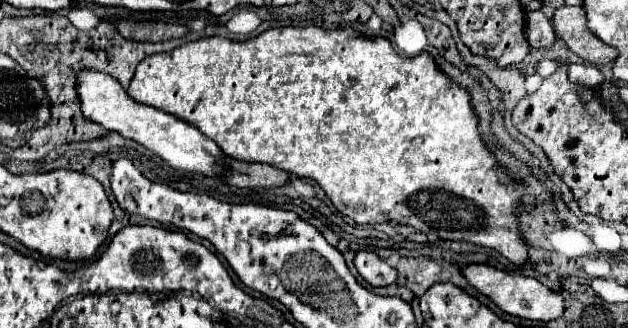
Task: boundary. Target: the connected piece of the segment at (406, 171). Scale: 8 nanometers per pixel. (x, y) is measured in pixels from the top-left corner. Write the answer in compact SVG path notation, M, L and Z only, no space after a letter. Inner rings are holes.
M306 26L306 28L272 28L262 32L256 38L250 40L228 40L228 38L202 38L190 44L184 44L172 52L164 54L152 54L144 58L128 88L130 98L138 100L140 104L150 104L162 112L174 114L176 118L188 120L194 128L202 130L202 134L210 140L214 140L228 156L246 160L246 162L258 162L258 164L270 164L278 170L290 172L298 178L310 178L318 182L332 204L346 216L350 216L356 224L384 224L384 222L398 222L408 224L424 234L436 232L440 240L456 240L456 242L472 242L478 246L492 248L506 256L512 264L524 264L528 262L528 246L526 240L520 234L520 220L518 220L518 208L522 206L522 196L526 186L510 174L508 168L496 162L494 154L486 146L484 138L478 130L478 116L472 106L470 90L454 82L446 72L438 68L434 58L428 52L420 52L418 56L404 58L386 38L370 38L362 36L352 28L340 28L340 30L322 30L318 26ZM416 138L422 138L424 142L414 144Z

